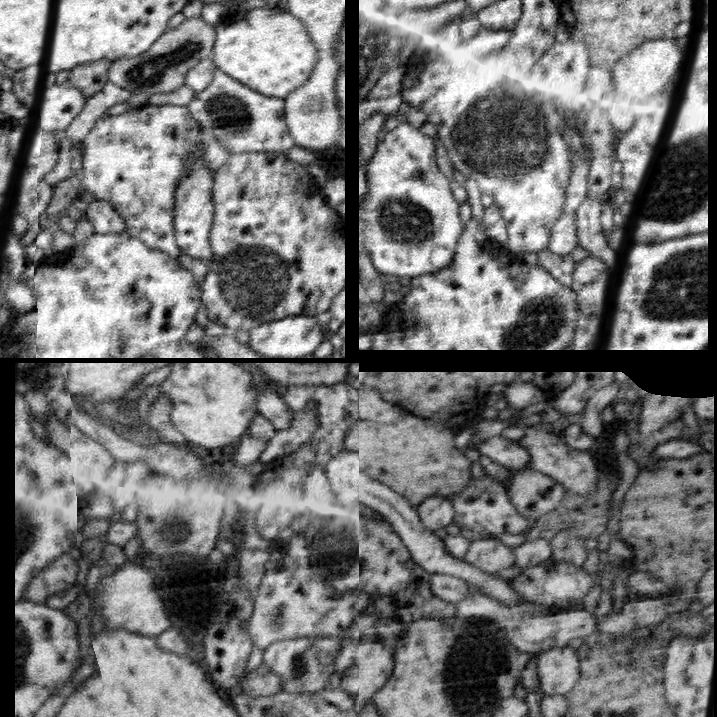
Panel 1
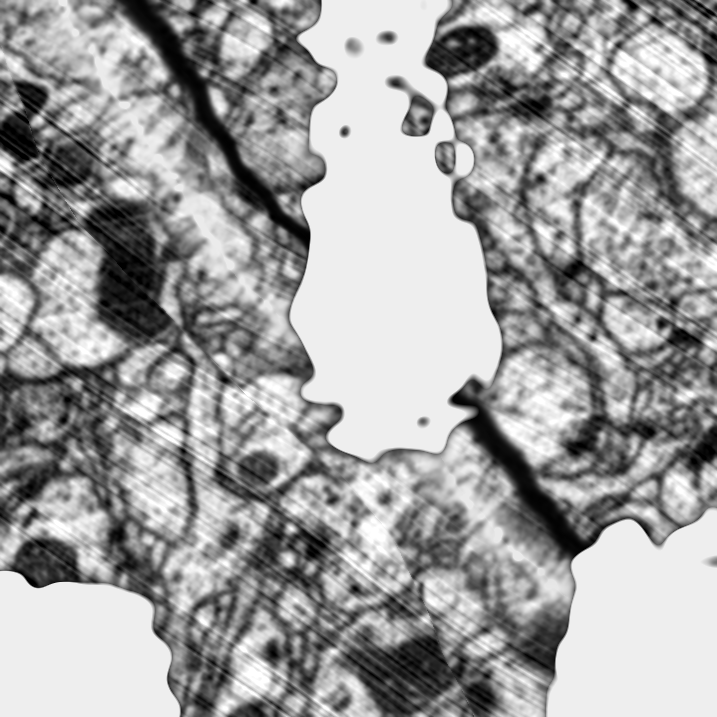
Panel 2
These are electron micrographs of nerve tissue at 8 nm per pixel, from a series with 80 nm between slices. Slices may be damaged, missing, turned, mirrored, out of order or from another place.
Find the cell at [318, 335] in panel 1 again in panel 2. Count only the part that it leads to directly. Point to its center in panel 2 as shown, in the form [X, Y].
[641, 327]

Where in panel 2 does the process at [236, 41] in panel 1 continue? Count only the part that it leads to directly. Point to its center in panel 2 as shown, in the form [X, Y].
[663, 64]

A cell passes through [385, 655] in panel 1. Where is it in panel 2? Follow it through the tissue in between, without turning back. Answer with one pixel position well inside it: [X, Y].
[0, 315]

